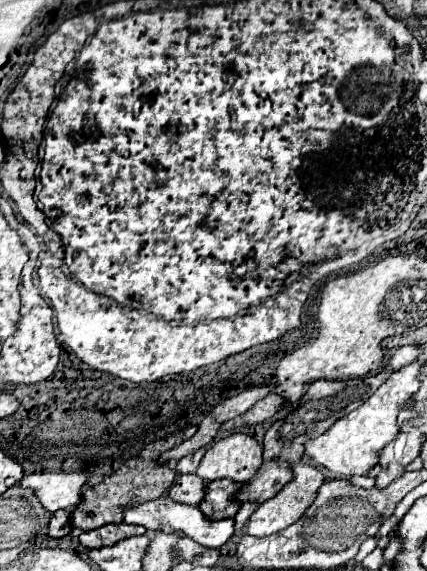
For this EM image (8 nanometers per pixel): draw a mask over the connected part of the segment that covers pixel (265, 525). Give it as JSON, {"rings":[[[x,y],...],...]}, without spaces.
{"rings":[[[294,462],[290,468],[292,468],[294,478],[274,498],[270,498],[264,504],[260,504],[256,508],[256,512],[250,516],[248,526],[246,526],[246,532],[250,536],[268,536],[268,534],[284,530],[286,526],[294,524],[306,512],[306,508],[314,502],[318,488],[324,484],[322,470],[316,468],[316,466],[310,466],[310,464],[302,464],[302,462]]]}

